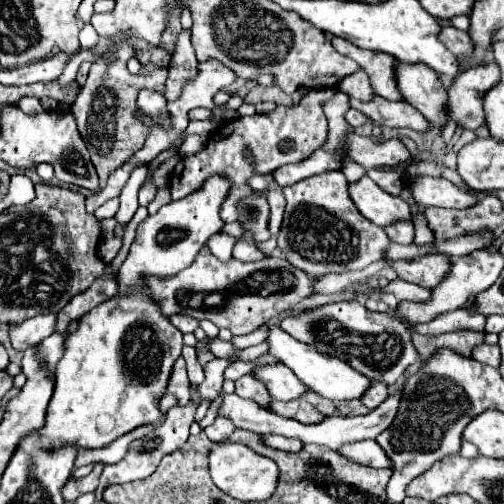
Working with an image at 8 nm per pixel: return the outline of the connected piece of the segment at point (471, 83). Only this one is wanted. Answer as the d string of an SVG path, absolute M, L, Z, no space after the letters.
M485 62L461 72L447 90L447 120L453 120L463 130L477 130L483 118L483 94L499 82L499 66Z

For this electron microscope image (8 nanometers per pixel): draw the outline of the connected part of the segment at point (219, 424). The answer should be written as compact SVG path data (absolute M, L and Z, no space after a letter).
M217 416L215 422L205 428L205 434L207 434L211 441L221 443L233 434L233 430L235 430L235 426L231 426L231 420L229 418L219 418Z

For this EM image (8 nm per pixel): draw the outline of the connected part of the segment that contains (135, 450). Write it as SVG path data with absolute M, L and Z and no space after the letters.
M187 404L187 406L173 406L169 412L167 412L167 418L163 422L161 428L153 430L151 434L147 434L145 438L141 440L133 440L131 446L129 446L129 452L123 460L119 460L117 464L105 464L103 466L103 472L101 472L101 480L99 480L99 486L95 490L95 496L97 500L101 500L101 492L109 486L109 484L125 484L125 482L133 482L133 480L141 480L141 478L147 478L149 474L155 472L155 468L159 466L161 458L173 450L179 450L185 440L189 438L189 426L193 424L195 420L195 410L197 406L195 404Z

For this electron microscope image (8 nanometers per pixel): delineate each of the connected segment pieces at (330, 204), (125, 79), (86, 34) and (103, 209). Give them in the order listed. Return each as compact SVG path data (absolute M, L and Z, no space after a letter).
M329 170L305 178L283 188L283 194L287 198L287 208L277 246L293 266L299 266L307 274L363 270L371 262L381 260L391 244L385 230L367 222L367 218L355 210L347 192L347 178L341 170Z
M121 60L113 62L97 62L91 66L87 82L83 84L75 104L71 106L75 114L75 122L79 128L79 134L83 142L87 142L87 150L91 154L91 162L99 174L99 186L103 188L107 184L107 178L113 170L123 166L135 150L143 148L143 142L147 140L147 126L139 122L137 118L137 96L139 90L155 90L163 94L167 80L167 68L161 68L153 74L141 74L133 76L127 70L127 64Z
M87 22L83 28L81 28L81 32L79 32L79 42L81 42L81 48L85 50L85 48L95 48L95 44L97 44L97 32L95 32L95 28Z
M113 198L109 202L105 202L103 206L99 206L95 212L93 212L95 218L101 222L105 218L115 218L115 210L119 208L119 198Z

